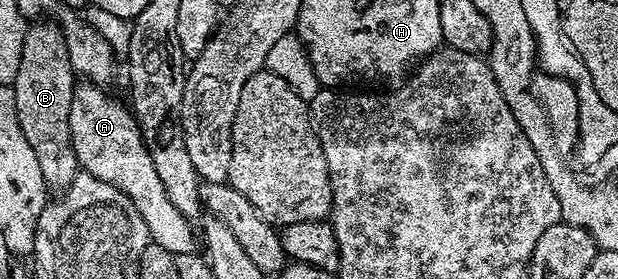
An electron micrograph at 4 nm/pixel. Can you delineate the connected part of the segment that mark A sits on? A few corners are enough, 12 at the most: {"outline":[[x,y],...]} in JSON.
{"outline":[[99,84],[69,112],[82,171],[121,188],[154,245],[196,253],[135,115]]}

